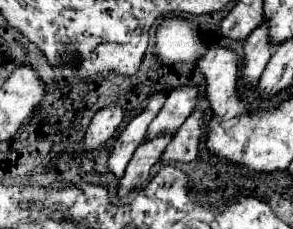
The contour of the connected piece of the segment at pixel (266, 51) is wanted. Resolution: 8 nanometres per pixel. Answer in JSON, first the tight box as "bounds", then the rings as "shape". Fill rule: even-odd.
{"bounds":[241,22,275,86],"shape":[[[263,22],[245,40],[245,58],[243,58],[241,76],[249,86],[257,84],[273,52],[275,52],[275,44],[269,40],[269,24]]]}

